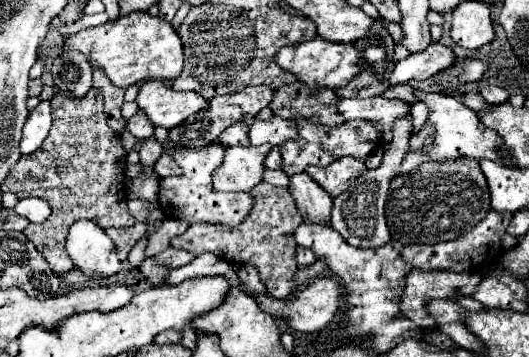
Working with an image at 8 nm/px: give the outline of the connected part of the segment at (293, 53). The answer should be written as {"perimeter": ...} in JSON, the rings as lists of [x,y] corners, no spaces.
{"perimeter":[[[316,35],[312,41],[286,45],[276,55],[276,63],[280,63],[282,69],[294,73],[298,77],[298,81],[306,83],[310,89],[316,89],[316,87],[338,89],[338,87],[350,83],[350,79],[356,77],[360,71],[358,59],[360,59],[358,51],[352,43],[334,43],[334,41],[322,39],[320,35]]]}

